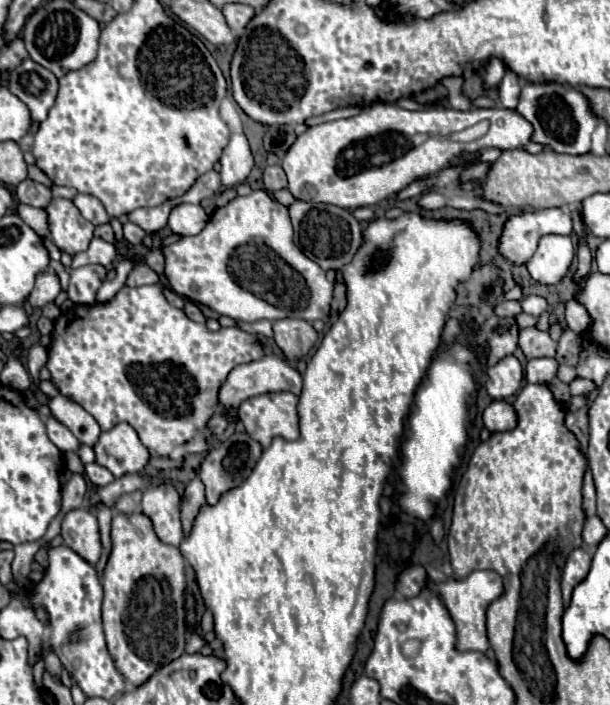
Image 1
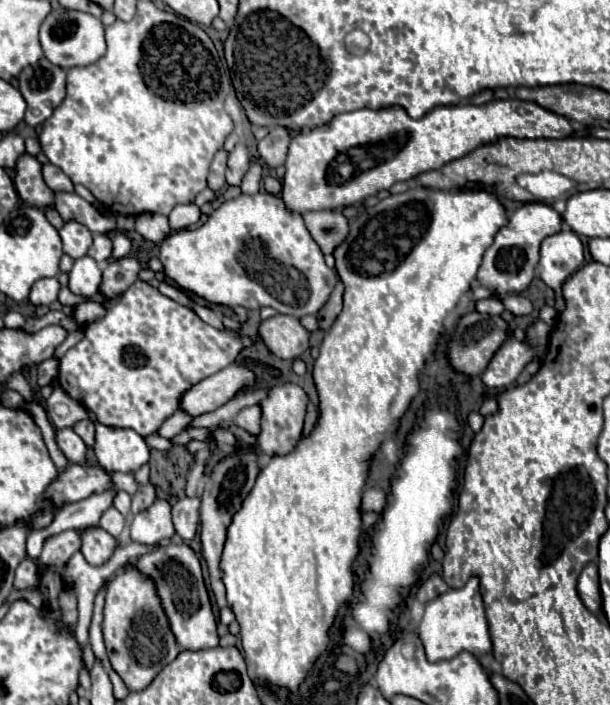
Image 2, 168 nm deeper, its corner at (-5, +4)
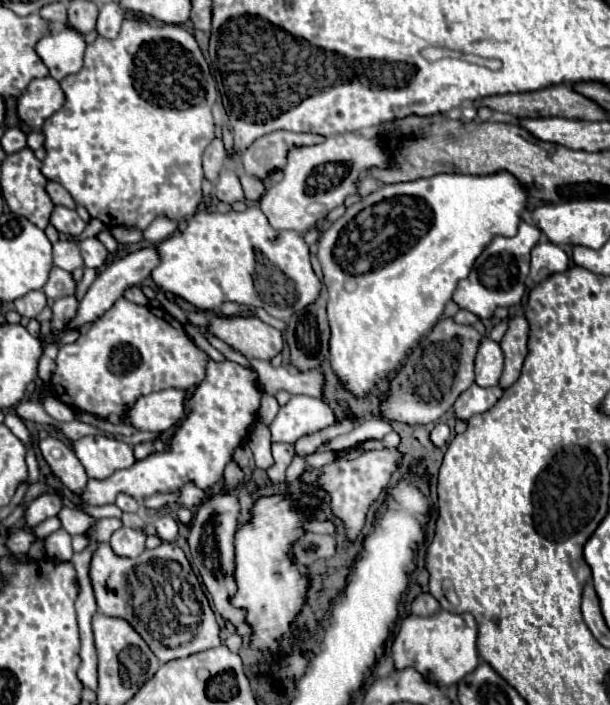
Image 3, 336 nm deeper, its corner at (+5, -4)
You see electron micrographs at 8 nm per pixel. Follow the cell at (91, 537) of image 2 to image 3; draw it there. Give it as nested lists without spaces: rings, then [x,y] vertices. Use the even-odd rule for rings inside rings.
[[[101,543],[91,559],[91,583],[99,611],[107,617],[129,621],[149,649],[153,649],[159,663],[221,645],[215,613],[183,549],[175,543],[161,543],[157,549],[145,549],[135,559],[117,557],[107,543]]]

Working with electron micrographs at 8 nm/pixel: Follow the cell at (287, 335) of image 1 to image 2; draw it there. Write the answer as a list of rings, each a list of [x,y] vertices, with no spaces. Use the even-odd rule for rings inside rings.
[[[275,315],[261,323],[261,339],[273,355],[281,359],[297,359],[309,349],[309,331],[291,315]]]

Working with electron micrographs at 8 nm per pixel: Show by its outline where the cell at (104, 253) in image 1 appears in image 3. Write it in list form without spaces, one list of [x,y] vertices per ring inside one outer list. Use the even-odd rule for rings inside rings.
[[[89,237],[89,239],[81,241],[79,249],[81,249],[81,255],[83,255],[85,267],[93,267],[93,269],[99,269],[109,255],[105,245],[97,237]]]

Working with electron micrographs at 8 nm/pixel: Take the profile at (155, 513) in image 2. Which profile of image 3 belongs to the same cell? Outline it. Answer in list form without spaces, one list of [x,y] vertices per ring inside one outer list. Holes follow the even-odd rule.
[[[121,527],[119,531],[115,531],[111,535],[109,545],[111,545],[113,553],[119,557],[137,557],[145,549],[145,531]]]

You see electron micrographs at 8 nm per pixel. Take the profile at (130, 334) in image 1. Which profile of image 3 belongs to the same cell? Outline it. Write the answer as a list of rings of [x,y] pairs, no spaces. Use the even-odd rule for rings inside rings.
[[[121,297],[113,303],[109,313],[103,313],[97,321],[93,321],[93,325],[85,333],[81,333],[75,343],[59,347],[57,369],[51,377],[51,391],[61,403],[73,409],[81,409],[103,419],[107,419],[109,415],[121,417],[127,405],[131,405],[141,395],[149,395],[153,391],[169,387],[187,389],[199,385],[201,379],[205,377],[205,363],[207,355],[189,339],[183,325],[173,315],[169,315],[159,307],[135,305],[125,297]],[[133,353],[139,353],[141,359],[141,363],[135,369],[133,369]]]

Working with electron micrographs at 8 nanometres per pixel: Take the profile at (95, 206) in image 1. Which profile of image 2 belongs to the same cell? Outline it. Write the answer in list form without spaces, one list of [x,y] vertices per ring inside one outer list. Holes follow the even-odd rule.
[[[45,163],[45,165],[43,165],[43,179],[45,179],[47,187],[53,189],[53,191],[73,193],[73,183],[71,183],[71,179],[69,179],[59,167],[55,167],[55,165],[51,165],[51,163]]]

